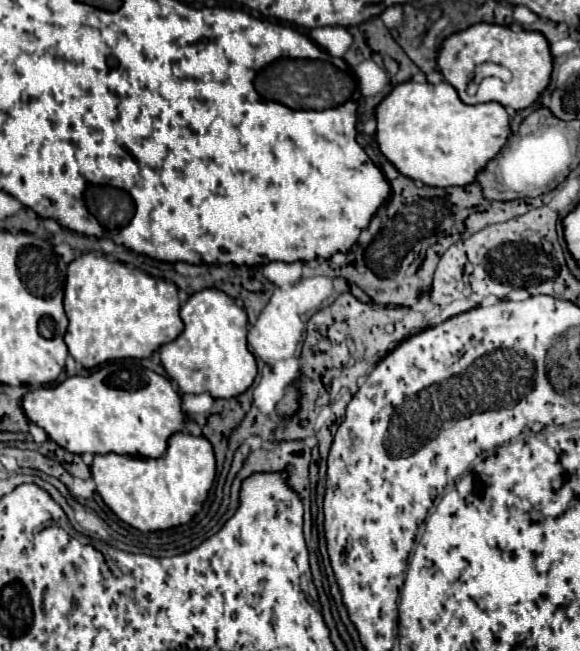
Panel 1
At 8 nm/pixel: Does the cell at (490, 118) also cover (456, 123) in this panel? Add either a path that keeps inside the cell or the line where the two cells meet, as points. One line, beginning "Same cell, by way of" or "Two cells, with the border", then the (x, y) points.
Same cell, by way of (477, 134)

